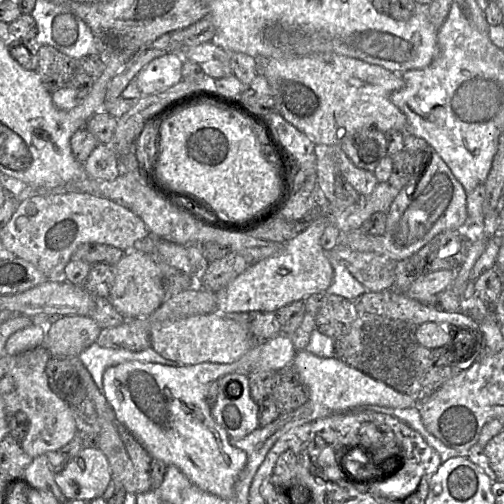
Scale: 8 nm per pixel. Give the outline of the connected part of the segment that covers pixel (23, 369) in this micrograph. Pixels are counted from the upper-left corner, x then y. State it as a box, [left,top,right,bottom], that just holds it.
[9,346,78,458]

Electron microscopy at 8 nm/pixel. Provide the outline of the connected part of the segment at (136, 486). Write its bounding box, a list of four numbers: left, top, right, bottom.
[62,357,152,494]

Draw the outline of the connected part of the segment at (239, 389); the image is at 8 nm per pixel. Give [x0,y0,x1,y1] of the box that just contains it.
[211,373,259,438]

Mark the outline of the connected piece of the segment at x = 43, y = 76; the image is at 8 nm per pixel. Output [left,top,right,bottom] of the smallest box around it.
[36,46,79,93]

